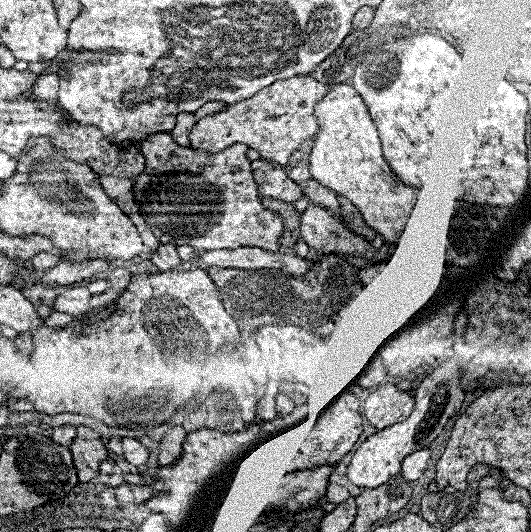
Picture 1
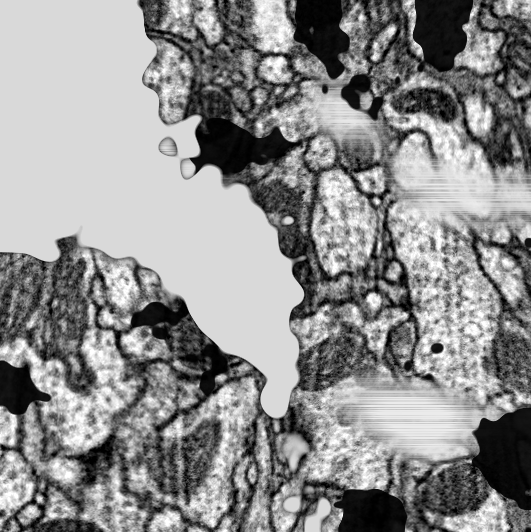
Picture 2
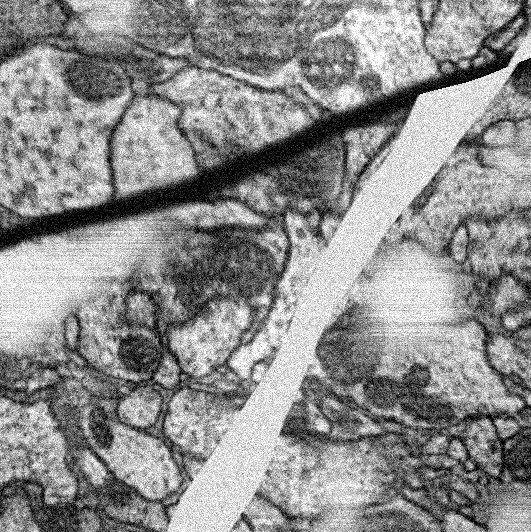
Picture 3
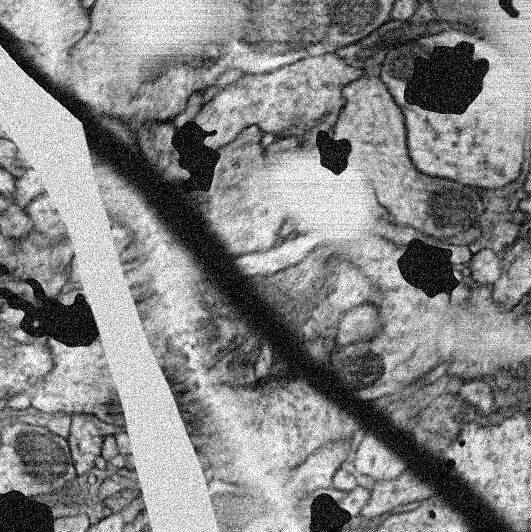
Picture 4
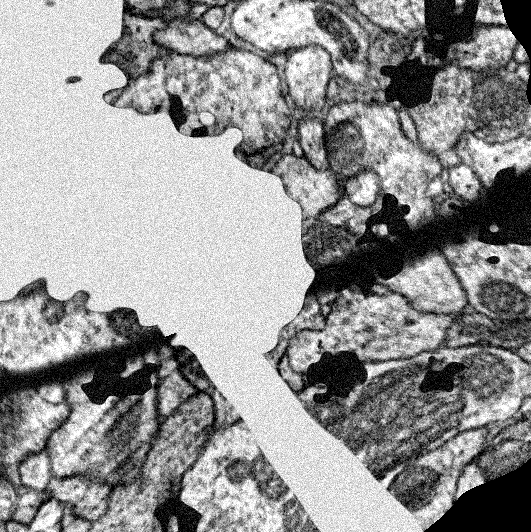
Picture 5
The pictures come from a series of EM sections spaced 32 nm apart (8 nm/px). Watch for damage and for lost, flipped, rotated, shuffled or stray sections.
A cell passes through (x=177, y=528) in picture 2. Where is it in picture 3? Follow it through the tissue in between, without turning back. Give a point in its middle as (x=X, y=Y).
(x=501, y=134)

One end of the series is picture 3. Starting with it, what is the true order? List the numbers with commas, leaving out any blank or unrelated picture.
3, 4, 5, 1, 2

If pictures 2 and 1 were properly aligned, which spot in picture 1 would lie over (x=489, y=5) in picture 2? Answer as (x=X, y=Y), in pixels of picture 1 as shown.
(x=491, y=473)

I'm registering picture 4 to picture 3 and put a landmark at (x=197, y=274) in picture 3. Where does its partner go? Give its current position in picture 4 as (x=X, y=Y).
(x=285, y=304)

